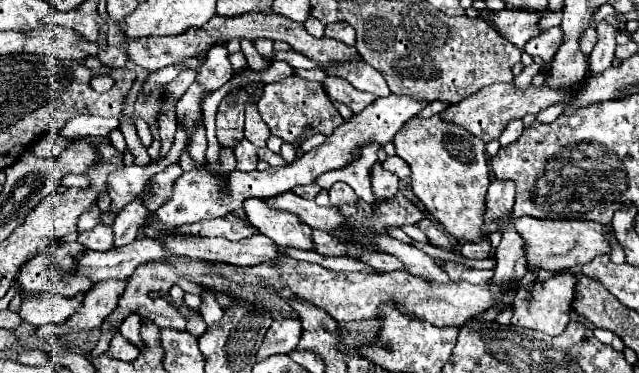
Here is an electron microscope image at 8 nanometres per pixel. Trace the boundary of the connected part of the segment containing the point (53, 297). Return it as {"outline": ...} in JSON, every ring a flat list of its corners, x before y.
{"outline":[[29,293,19,307,19,317,29,325,63,323,81,307,81,299,65,299,57,293]]}

